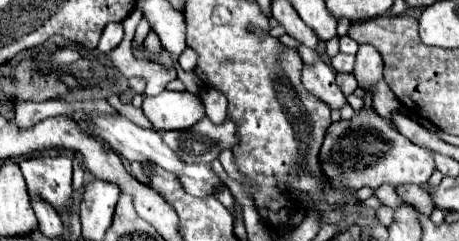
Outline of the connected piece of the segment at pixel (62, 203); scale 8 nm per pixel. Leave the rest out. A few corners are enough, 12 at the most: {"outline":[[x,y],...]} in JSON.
{"outline":[[72,158],[20,162],[28,194],[72,206]]}

